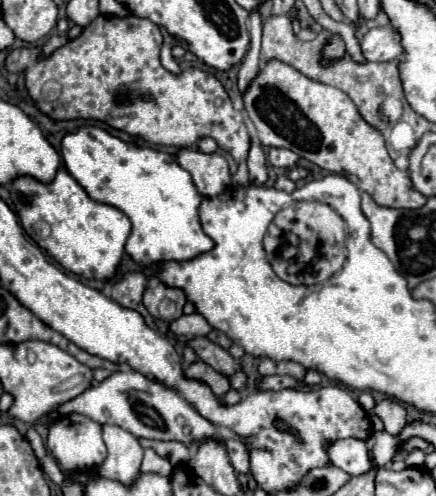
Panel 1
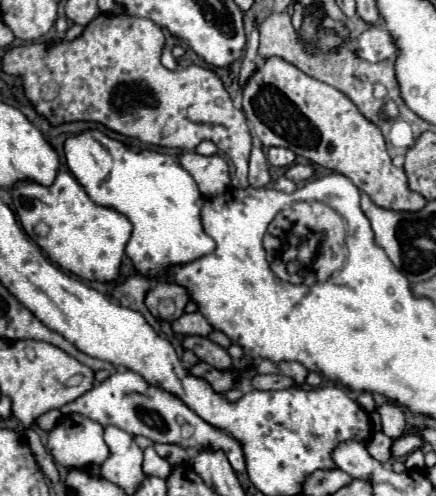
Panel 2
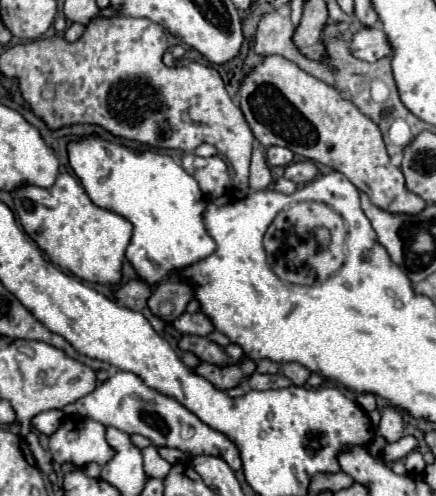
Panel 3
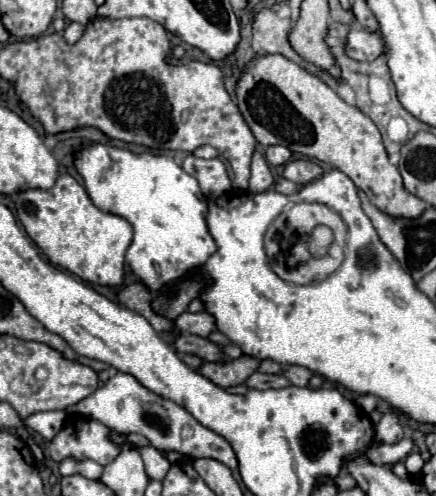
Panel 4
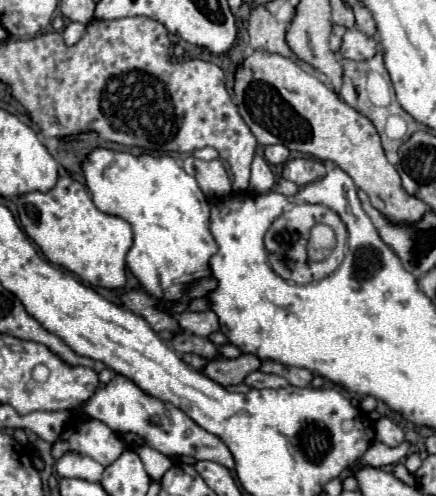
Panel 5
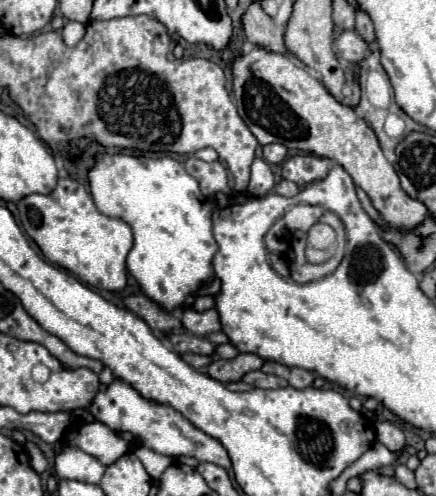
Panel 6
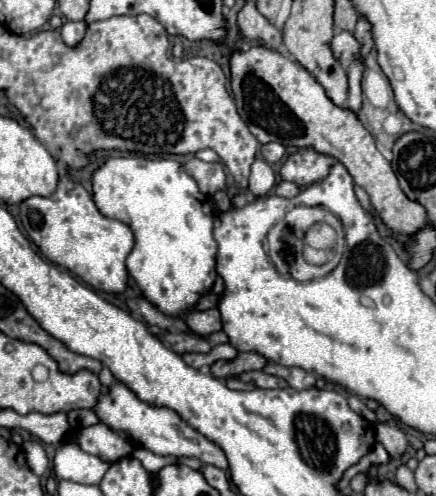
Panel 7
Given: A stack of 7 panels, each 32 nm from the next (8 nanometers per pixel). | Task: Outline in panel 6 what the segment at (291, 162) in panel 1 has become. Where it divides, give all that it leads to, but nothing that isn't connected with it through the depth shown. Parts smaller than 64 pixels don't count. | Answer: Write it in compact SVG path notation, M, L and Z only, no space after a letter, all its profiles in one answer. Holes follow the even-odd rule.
M266 144L262 146L262 156L266 162L272 162L272 164L278 164L286 158L286 146L282 144Z

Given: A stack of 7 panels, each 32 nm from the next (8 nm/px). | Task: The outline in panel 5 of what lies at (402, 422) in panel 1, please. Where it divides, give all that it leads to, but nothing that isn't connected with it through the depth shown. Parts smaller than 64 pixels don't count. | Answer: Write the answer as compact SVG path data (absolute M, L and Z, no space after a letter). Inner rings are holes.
M382 418L376 422L376 440L386 446L398 446L404 442L404 432L390 418Z

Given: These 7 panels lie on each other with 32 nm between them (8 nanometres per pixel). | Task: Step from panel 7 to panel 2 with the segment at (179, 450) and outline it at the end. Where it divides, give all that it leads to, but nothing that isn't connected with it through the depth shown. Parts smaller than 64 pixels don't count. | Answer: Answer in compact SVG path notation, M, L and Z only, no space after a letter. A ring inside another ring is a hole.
M130 370L112 374L110 378L96 384L90 392L80 396L78 400L62 406L60 412L62 414L82 414L82 416L88 416L88 418L100 422L102 426L112 424L128 434L134 434L134 436L140 434L140 436L146 436L160 444L180 444L182 448L196 448L198 452L204 448L222 450L226 454L230 466L234 468L234 472L246 472L244 454L242 454L242 446L238 444L238 440L234 440L230 434L224 434L216 428L212 428L208 422L204 422L200 416L196 416L196 412L192 412L176 396L172 396L156 386L150 386L140 374L130 372Z

